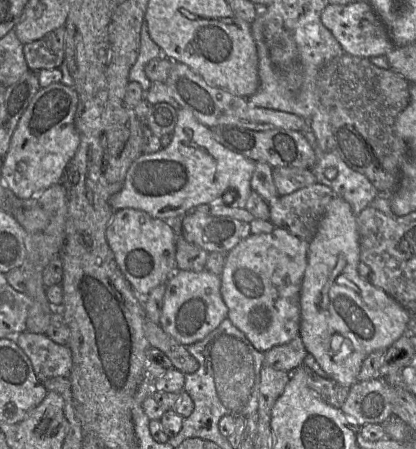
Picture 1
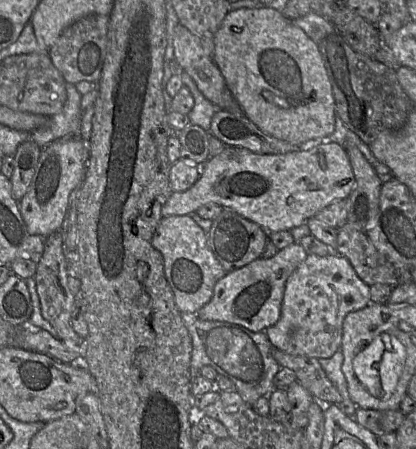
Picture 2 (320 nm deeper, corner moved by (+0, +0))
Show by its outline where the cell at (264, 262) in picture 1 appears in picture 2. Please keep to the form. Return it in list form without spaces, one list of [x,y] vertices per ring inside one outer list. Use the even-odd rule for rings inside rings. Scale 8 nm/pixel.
[[[336,251],[327,256],[308,254],[286,281],[279,320],[264,332],[274,348],[288,354],[330,358],[341,348],[347,314],[370,302],[370,286],[360,279],[345,256]]]

